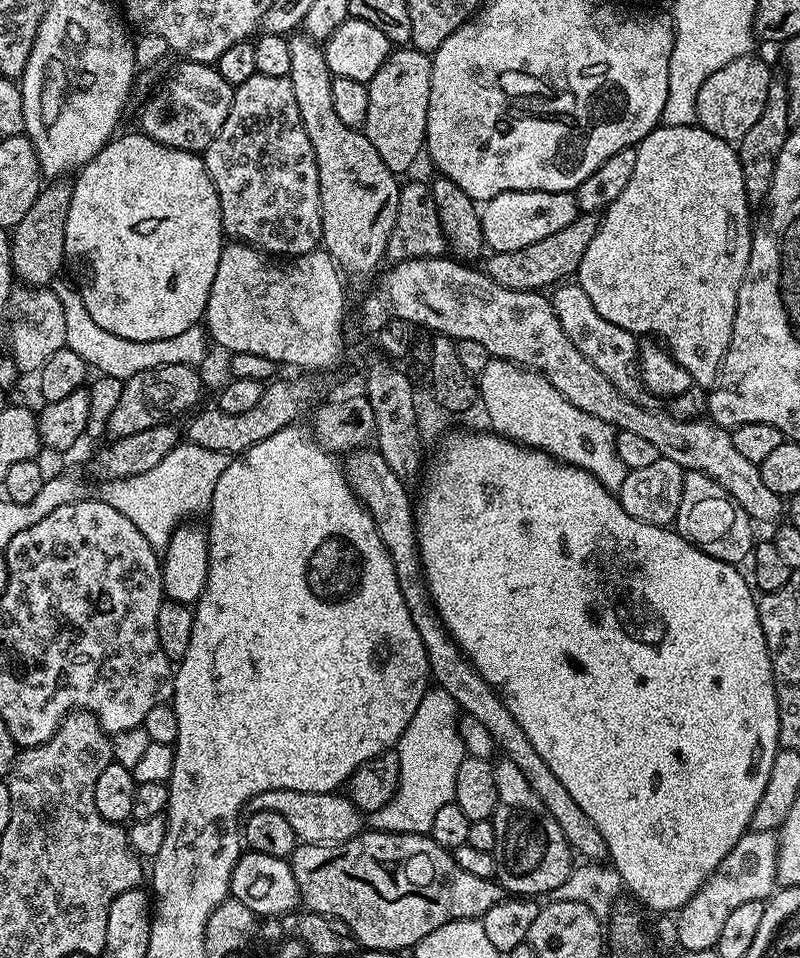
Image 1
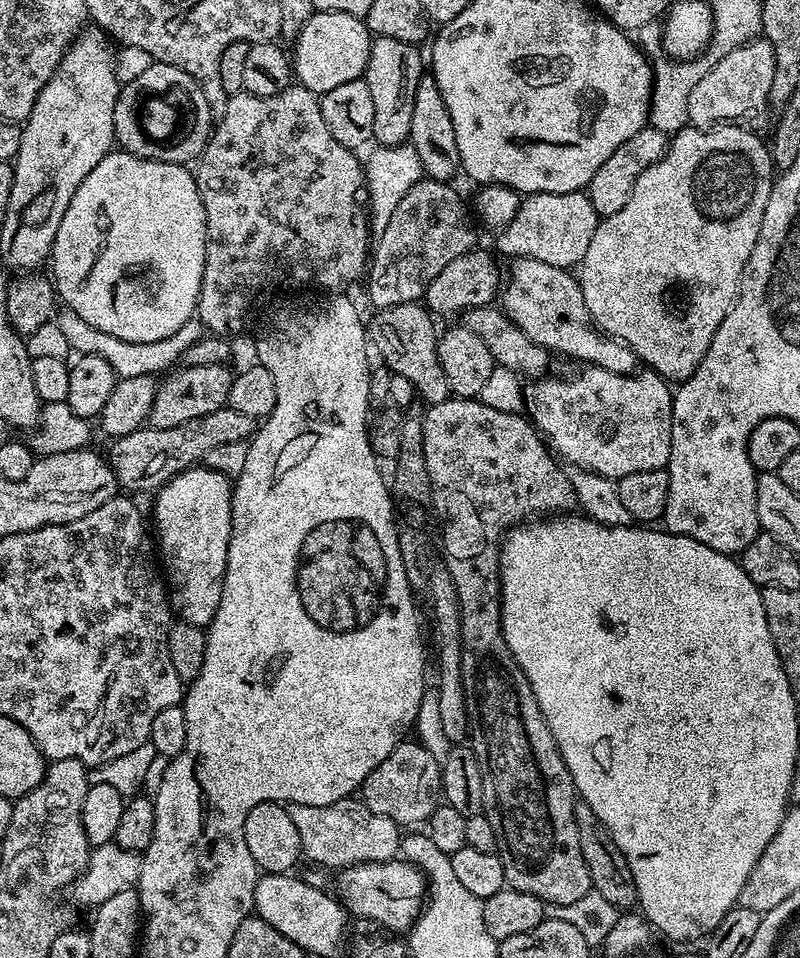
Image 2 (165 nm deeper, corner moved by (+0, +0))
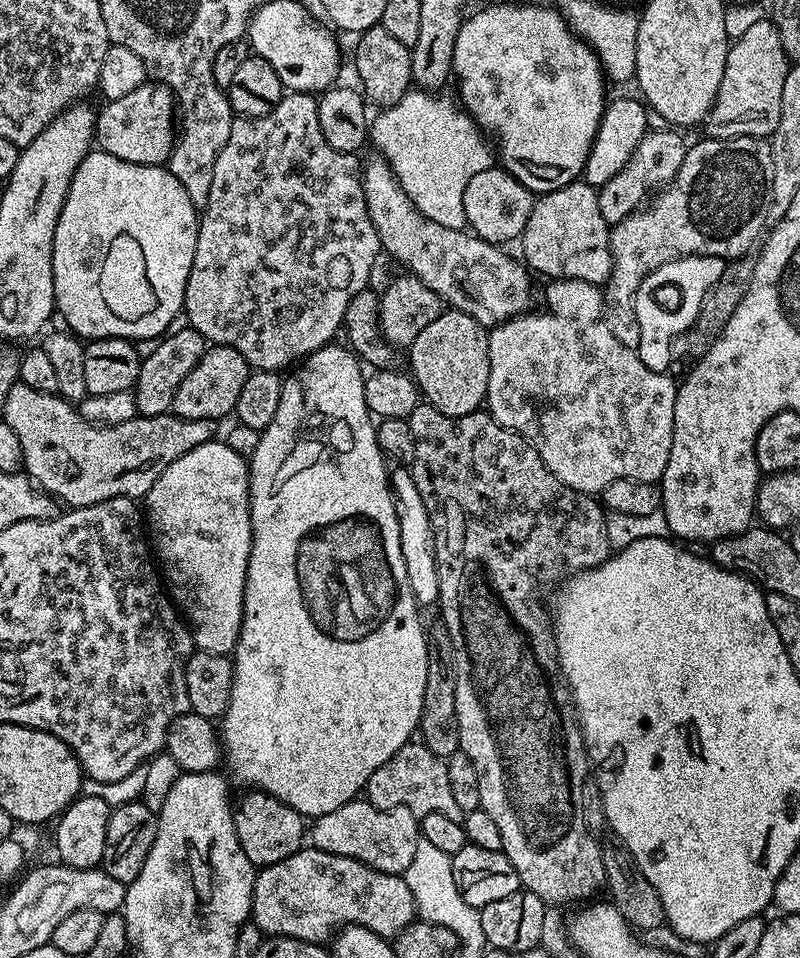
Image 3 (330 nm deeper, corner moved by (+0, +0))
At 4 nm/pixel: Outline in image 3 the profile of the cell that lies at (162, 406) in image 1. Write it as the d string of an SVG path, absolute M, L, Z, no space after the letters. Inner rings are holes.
M221 344L209 347L198 366L194 366L194 370L182 378L182 386L178 386L178 394L174 394L171 411L187 420L216 422L219 416L231 417L236 410L238 394L242 394L242 386L246 386L249 371L246 358L242 358L238 350Z

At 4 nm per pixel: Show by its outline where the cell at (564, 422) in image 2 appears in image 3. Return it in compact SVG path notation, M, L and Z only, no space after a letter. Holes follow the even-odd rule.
M552 280L544 292L545 312L529 310L522 316L515 316L497 324L488 333L488 353L490 354L490 382L486 397L486 411L493 420L514 430L522 438L526 438L538 450L542 462L558 478L558 482L566 482L570 490L600 494L610 482L619 480L637 480L638 482L656 482L666 470L666 462L670 458L670 446L674 438L674 402L676 401L677 381L671 380L668 372L655 372L642 362L637 349L627 348L618 338L614 338L614 330L610 330L604 314L604 293L597 285L581 280Z

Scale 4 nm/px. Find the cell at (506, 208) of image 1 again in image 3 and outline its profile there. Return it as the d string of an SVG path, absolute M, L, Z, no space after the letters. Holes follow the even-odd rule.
M583 179L553 192L545 192L535 201L525 230L519 236L518 246L524 251L523 263L533 273L541 272L552 280L581 280L604 286L612 276L612 230L606 218L602 218L602 209L598 207L597 189L585 183Z

